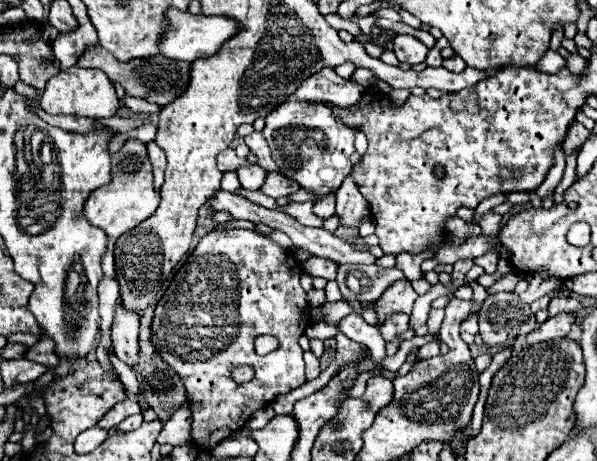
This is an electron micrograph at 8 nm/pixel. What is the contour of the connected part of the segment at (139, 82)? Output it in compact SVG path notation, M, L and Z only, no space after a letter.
M96 46L96 48L90 48L88 52L84 52L84 56L78 60L78 66L98 68L98 70L106 72L106 76L112 82L120 82L124 86L126 94L154 102L160 108L174 102L178 98L178 94L182 94L190 84L190 62L178 62L178 60L166 58L162 54L142 58L142 60L132 60L132 62L120 62L114 56L110 56L110 52Z

